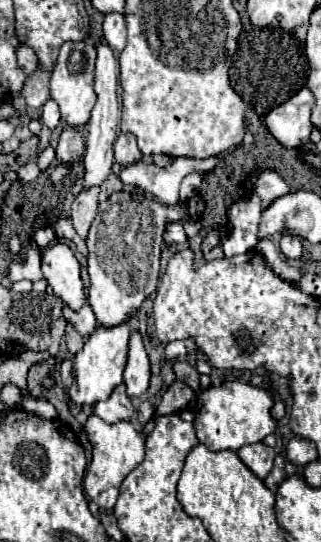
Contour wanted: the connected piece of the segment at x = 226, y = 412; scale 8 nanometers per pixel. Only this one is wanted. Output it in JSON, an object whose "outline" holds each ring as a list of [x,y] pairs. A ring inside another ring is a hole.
{"outline":[[[228,381],[220,387],[204,389],[194,401],[194,429],[200,443],[210,451],[238,451],[248,443],[258,443],[276,429],[276,421],[270,417],[272,397],[268,391],[252,387],[244,381]]]}

